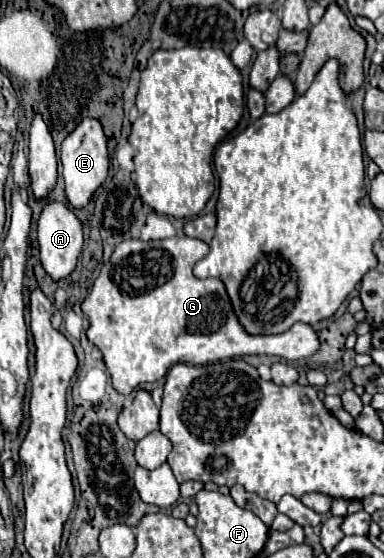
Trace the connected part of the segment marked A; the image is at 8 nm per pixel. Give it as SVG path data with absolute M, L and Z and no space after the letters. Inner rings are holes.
M49 201L39 217L39 227L37 227L37 239L39 239L39 251L41 251L41 265L47 271L51 279L63 279L67 277L75 265L77 257L83 247L83 225L73 213L73 209L65 203L59 201Z

